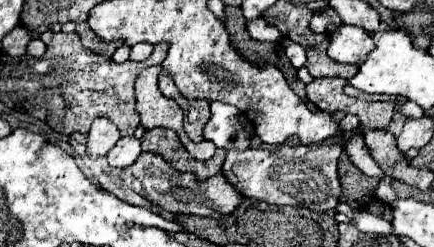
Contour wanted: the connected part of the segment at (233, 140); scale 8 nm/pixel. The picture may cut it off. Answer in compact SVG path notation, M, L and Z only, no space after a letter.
M213 101L211 103L211 119L205 125L203 137L227 151L229 149L247 149L251 137L237 123L239 113L241 111L237 107L231 107L221 101Z

